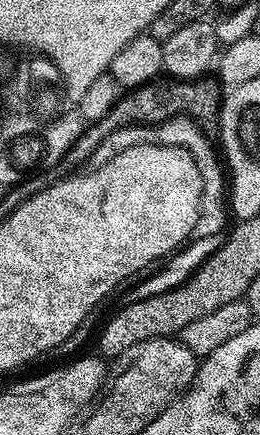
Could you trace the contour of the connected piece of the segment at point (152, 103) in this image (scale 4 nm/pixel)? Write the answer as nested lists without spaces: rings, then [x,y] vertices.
[[[161,76],[154,82],[147,82],[135,86],[133,90],[121,93],[116,103],[110,108],[106,116],[97,122],[91,123],[78,140],[55,163],[57,175],[68,176],[79,171],[87,163],[90,152],[110,136],[110,132],[117,131],[123,126],[153,126],[171,118],[190,118],[200,123],[201,127],[215,127],[220,116],[220,103],[222,101],[222,87],[215,77],[204,76],[199,80],[185,80],[171,76]]]

